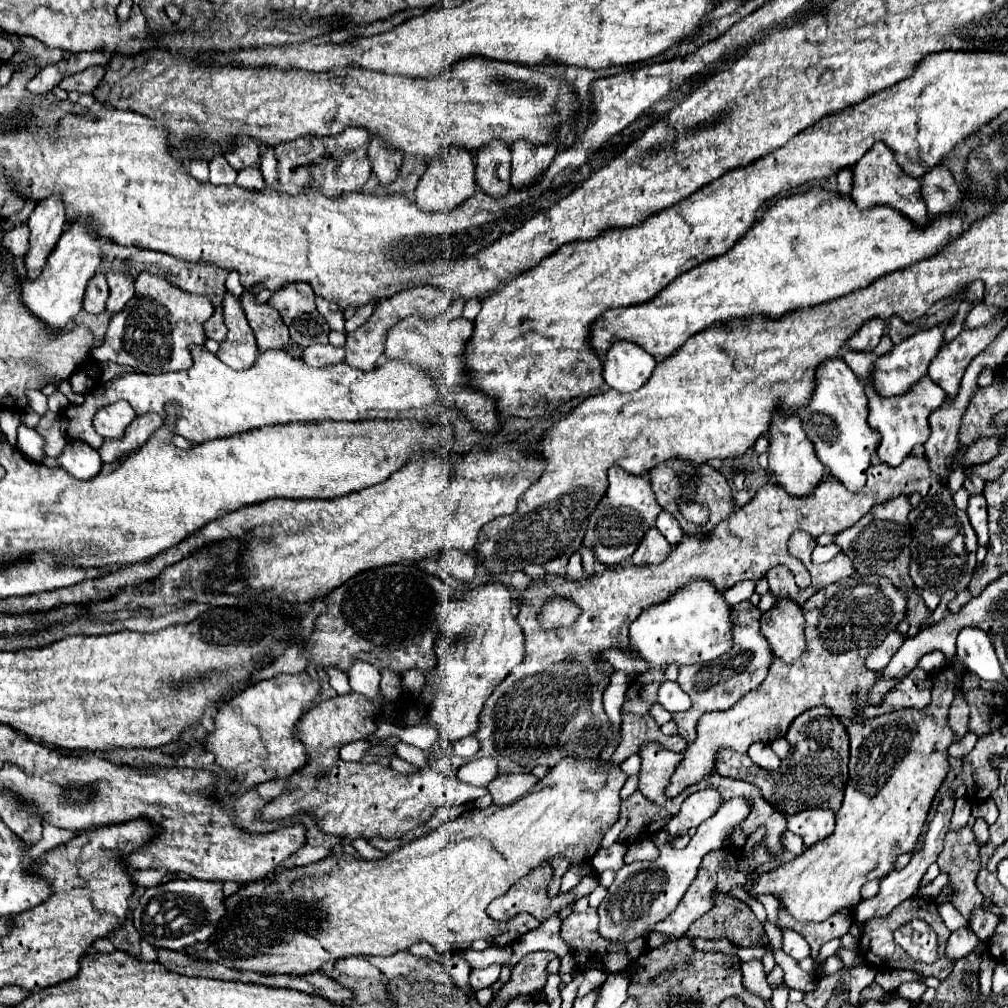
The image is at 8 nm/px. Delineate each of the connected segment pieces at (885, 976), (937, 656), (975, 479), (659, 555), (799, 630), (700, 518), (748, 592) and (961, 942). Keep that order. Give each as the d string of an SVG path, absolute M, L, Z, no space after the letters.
M890 970L890 972L878 972L876 974L876 982L888 992L888 994L894 994L896 988L902 984L902 982L912 982L912 980L918 980L922 976L914 974L914 972L908 972L908 970Z
M934 650L934 652L924 654L924 656L920 658L918 666L920 666L922 670L926 670L926 672L932 674L932 672L938 672L940 668L946 666L946 658L944 658L944 654L940 654L940 650Z
M970 475L965 480L963 487L969 492L970 495L982 493L985 482L976 475Z
M652 528L652 532L648 532L644 536L644 542L640 542L636 554L632 556L632 564L636 566L650 566L650 564L660 564L668 558L672 546L668 546L668 542L664 542L664 536Z
M778 600L778 606L764 612L760 628L774 656L792 662L804 652L804 616L794 602Z
M676 498L676 504L678 504L680 514L682 514L688 522L692 522L692 524L696 524L698 527L708 522L708 510L706 510L702 504L698 504L698 502L682 502L680 498Z
M738 582L736 586L732 586L730 590L724 592L724 600L730 604L730 606L736 606L744 600L750 600L750 596L754 594L754 584L752 582Z
M960 928L956 932L950 934L948 942L946 942L946 958L948 960L958 960L958 958L964 958L966 954L970 954L976 946L980 944L978 936L968 930L968 928Z

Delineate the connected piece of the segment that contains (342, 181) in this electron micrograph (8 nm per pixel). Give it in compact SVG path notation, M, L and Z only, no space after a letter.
M352 126L338 136L298 138L296 142L278 144L274 148L274 154L278 160L280 190L296 196L306 188L316 188L326 198L336 198L360 190L364 182L370 178L370 168L372 168L366 156L368 142L370 142L368 130Z

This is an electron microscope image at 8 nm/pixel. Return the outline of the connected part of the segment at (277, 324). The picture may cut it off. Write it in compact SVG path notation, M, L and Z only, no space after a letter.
M252 292L242 294L242 308L246 312L246 318L250 322L250 328L254 330L256 344L260 352L266 350L284 350L292 358L302 358L302 350L296 342L292 342L288 328L284 326L280 314L272 310L266 304L258 304L252 300Z

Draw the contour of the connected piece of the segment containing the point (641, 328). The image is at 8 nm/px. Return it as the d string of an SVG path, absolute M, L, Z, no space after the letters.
M812 188L804 194L792 194L778 198L774 206L770 206L726 254L706 260L704 264L680 274L674 282L670 282L664 290L660 290L652 300L636 306L616 308L600 314L590 326L590 346L598 358L602 358L604 346L610 348L618 340L628 340L644 348L654 358L672 356L690 336L716 326L730 324L732 320L746 320L752 316L764 318L780 318L792 310L824 304L828 300L840 298L848 292L868 286L876 278L894 272L898 268L910 266L914 262L926 260L936 254L944 244L958 238L964 230L966 210L960 210L950 216L942 216L932 224L924 226L924 230L916 230L908 218L900 218L896 210L888 210L888 206L874 206L870 210L858 210L850 198L840 194L826 192L822 188Z

